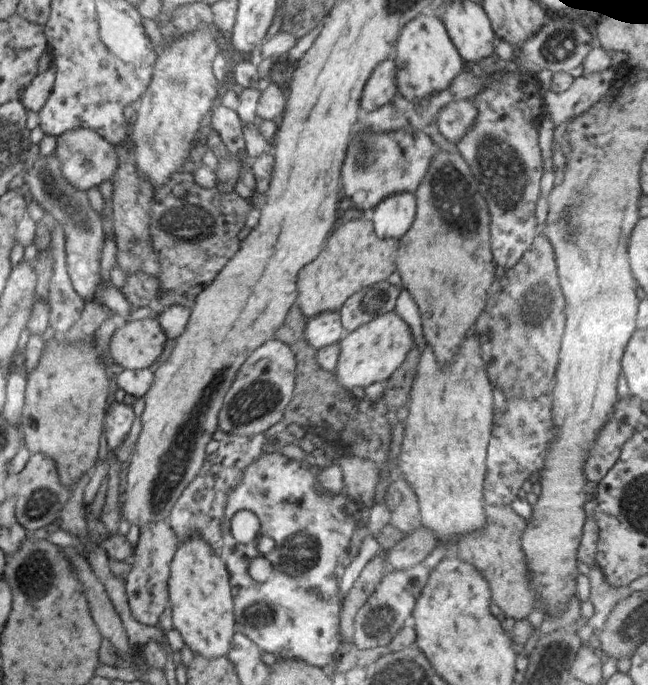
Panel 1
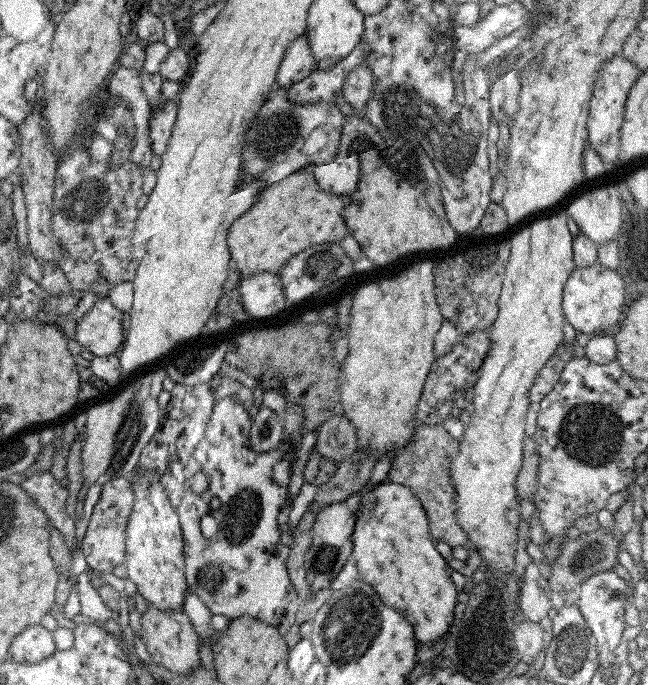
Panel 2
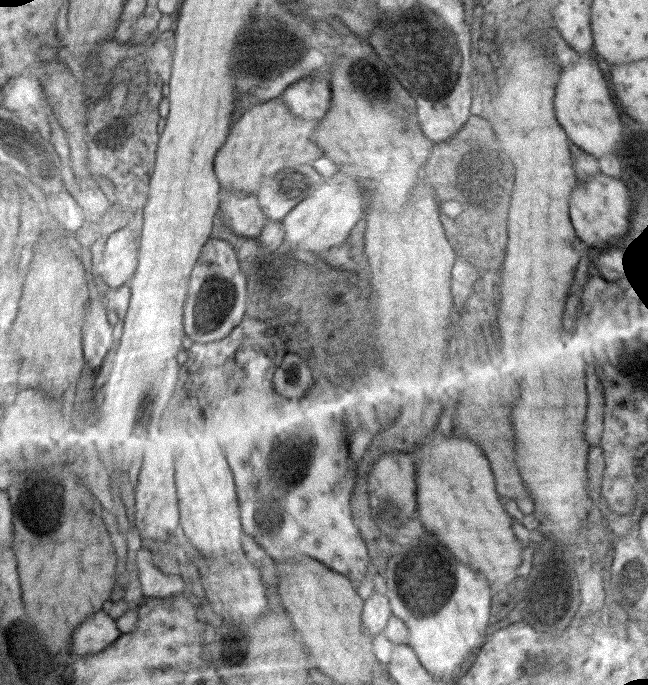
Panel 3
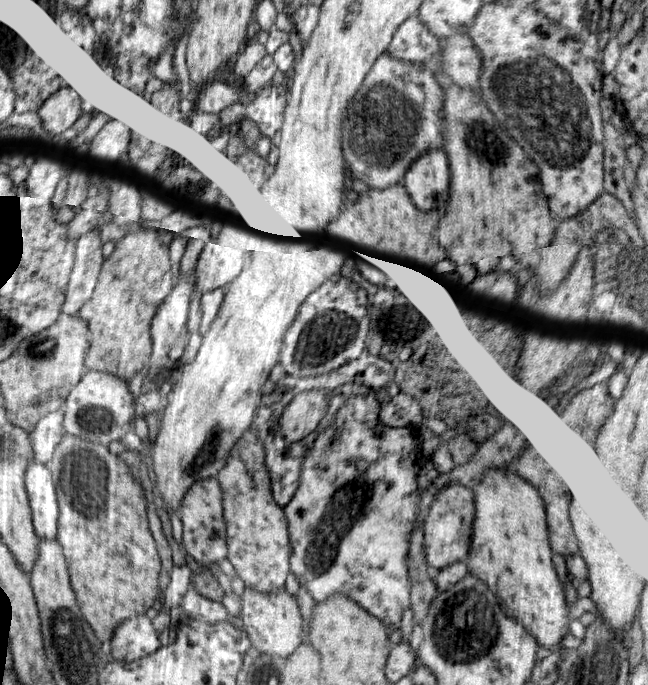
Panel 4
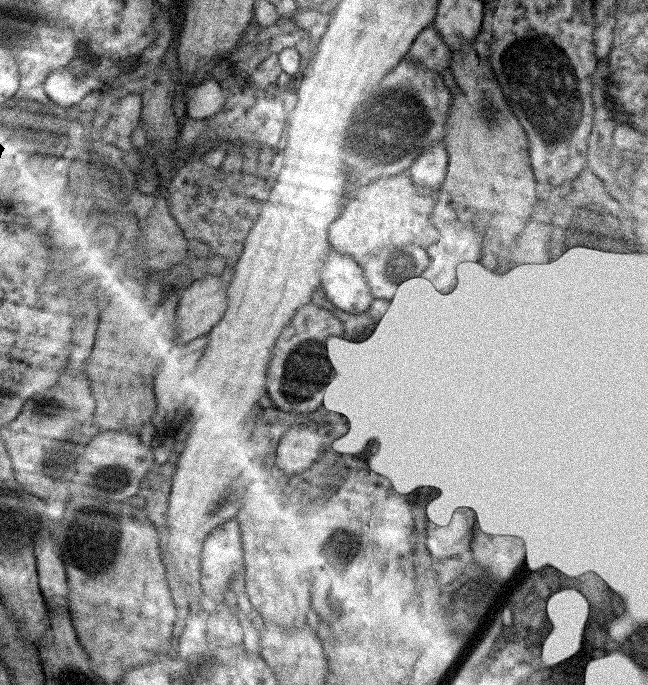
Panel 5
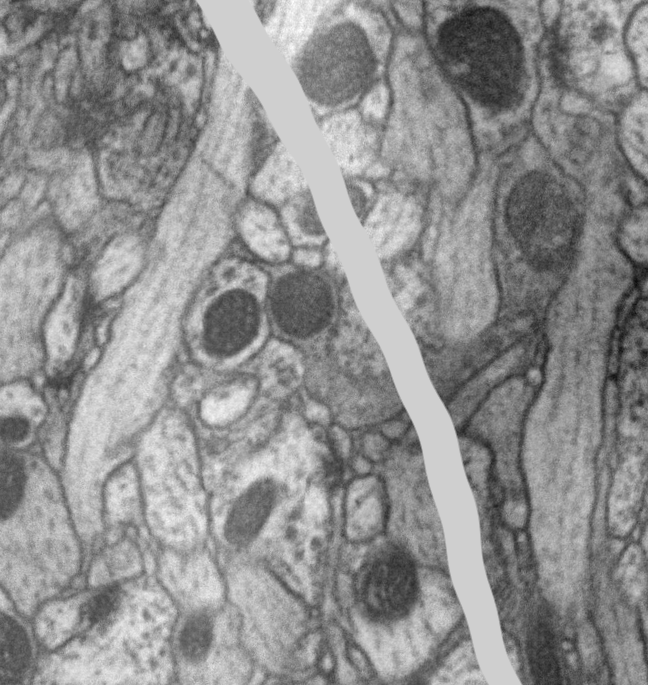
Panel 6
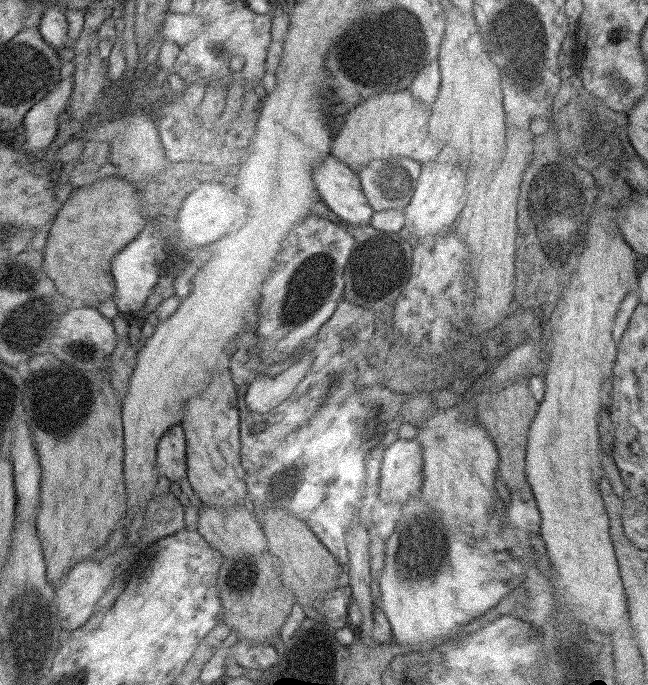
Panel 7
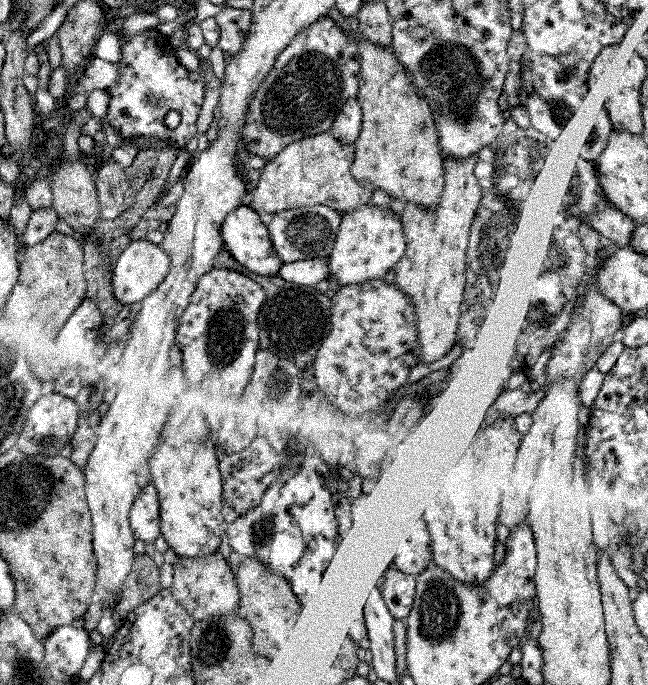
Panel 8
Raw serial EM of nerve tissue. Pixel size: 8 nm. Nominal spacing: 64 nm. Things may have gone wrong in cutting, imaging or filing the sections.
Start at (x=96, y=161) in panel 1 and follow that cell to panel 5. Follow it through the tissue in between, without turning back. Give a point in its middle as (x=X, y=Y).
(x=126, y=116)

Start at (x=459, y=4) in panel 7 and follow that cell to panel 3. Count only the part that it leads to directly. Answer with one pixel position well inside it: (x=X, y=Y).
(x=356, y=11)

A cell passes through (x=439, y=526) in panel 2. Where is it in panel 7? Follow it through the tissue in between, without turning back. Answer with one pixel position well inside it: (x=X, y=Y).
(x=504, y=419)

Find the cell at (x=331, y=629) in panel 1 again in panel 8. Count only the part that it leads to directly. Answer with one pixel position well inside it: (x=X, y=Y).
(x=293, y=529)

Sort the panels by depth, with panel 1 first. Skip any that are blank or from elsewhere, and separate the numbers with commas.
1, 2, 3, 4, 5, 6, 7, 8

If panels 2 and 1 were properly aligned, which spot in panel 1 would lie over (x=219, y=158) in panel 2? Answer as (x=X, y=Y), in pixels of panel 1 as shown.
(x=315, y=190)

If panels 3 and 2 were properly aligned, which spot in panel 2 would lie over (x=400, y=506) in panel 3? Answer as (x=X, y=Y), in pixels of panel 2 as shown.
(x=334, y=552)

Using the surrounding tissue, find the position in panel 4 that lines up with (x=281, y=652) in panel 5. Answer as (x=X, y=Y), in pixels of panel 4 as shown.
(x=258, y=611)

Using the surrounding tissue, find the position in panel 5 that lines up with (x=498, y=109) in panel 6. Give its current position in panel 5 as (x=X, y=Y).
(x=555, y=138)

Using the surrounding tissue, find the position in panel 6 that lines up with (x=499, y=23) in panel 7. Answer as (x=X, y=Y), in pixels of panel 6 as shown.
(x=456, y=32)

